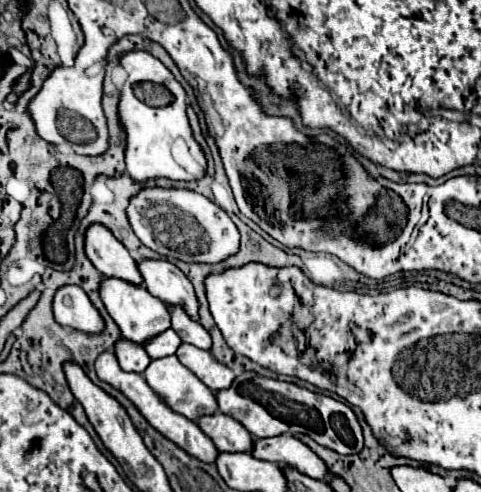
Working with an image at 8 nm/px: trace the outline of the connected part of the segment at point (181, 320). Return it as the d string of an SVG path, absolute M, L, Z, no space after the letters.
M169 305L169 311L171 311L171 319L173 319L171 327L183 339L183 343L191 343L199 349L211 351L211 335L203 329L201 323L195 323L181 307Z

